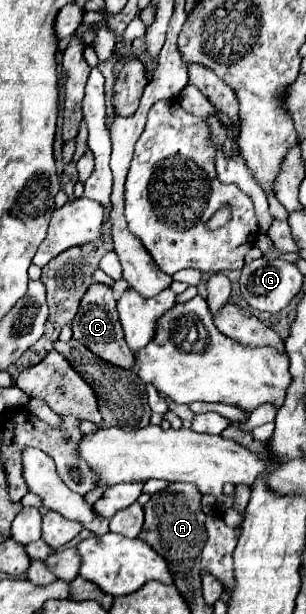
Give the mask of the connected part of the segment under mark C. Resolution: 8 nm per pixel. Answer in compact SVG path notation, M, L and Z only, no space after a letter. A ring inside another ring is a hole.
M92 284L80 304L80 310L72 322L74 340L82 342L90 352L100 356L102 360L120 366L120 368L132 368L134 366L134 352L128 348L122 332L122 324L118 320L116 300L112 296L112 288L106 284Z

